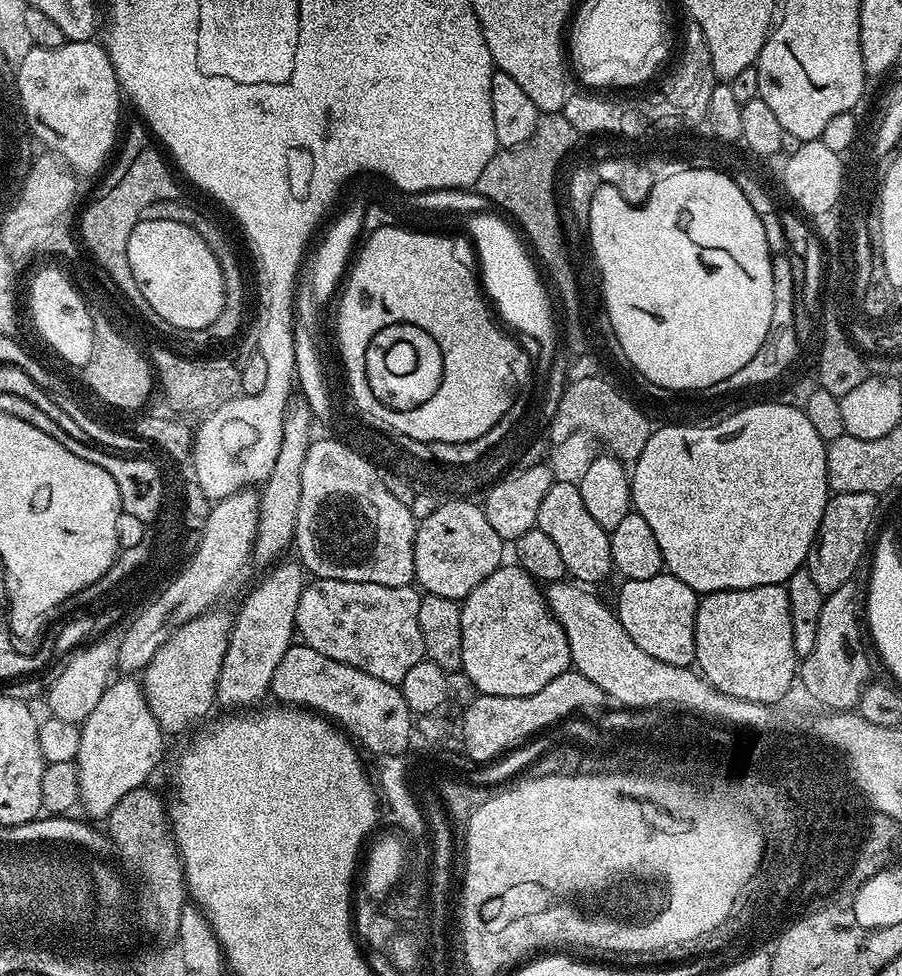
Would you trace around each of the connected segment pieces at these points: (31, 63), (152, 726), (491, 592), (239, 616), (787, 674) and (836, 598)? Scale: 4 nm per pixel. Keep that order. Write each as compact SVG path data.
M91 39L70 40L57 48L32 46L15 72L14 91L20 96L20 104L31 135L44 136L45 142L52 144L53 150L59 150L62 158L79 168L103 169L109 163L108 155L113 155L118 144L116 131L120 128L120 100L122 104L120 83L103 43Z
M113 679L102 698L98 698L98 706L94 706L94 710L90 710L83 724L79 725L80 742L74 761L80 787L79 803L82 808L84 804L85 810L92 816L107 818L110 810L114 810L114 806L118 806L120 799L130 794L130 790L145 787L149 783L148 775L155 770L156 763L164 752L165 733L146 702L141 685L137 681L135 684L132 680L135 679Z
M501 566L498 570L494 570L494 574L490 574L490 578L486 578L481 584L474 586L472 593L460 604L460 613L462 614L462 662L460 666L463 675L468 675L469 681L467 680L467 683L477 693L485 696L529 696L530 694L538 694L538 690L542 690L542 686L546 686L546 682L554 682L554 678L558 678L558 674L569 671L572 662L568 639L560 623L552 617L545 593L538 587L537 581L525 574L519 566L511 567Z
M295 561L277 563L268 576L249 594L233 619L226 657L219 671L217 701L226 706L248 706L256 703L271 689L274 670L292 643L296 610L306 587L303 567Z
M771 584L757 588L733 588L731 592L707 593L696 605L696 664L700 675L722 694L769 706L776 706L779 700L783 701L798 676L787 587Z
M849 582L838 586L838 590L834 590L825 596L824 605L822 606L822 618L818 618L818 642L814 642L814 650L810 650L808 656L803 657L802 668L808 672L816 672L816 680L810 678L803 681L806 689L810 690L810 694L816 699L817 705L825 706L828 710L852 710L859 705L860 691L864 688L865 681L860 680L860 676L856 672L864 672L868 668L868 660L864 657L864 652L860 648L856 648L851 652L848 649L848 636L856 636L862 630L862 588L856 585L856 582Z

